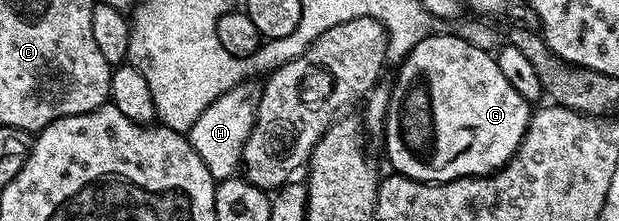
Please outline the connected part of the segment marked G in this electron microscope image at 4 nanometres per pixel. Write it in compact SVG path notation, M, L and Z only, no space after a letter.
M429 36L424 38L416 45L410 53L406 55L405 60L397 65L398 77L392 80L390 89L390 101L388 102L388 114L386 115L386 130L384 141L386 140L386 156L390 159L390 164L395 173L400 176L406 176L410 180L419 180L425 184L443 184L449 180L459 180L465 176L489 176L492 172L497 172L514 155L520 146L520 142L526 133L526 127L530 124L532 115L531 101L525 100L504 78L504 73L500 71L497 59L491 53L484 50L476 50L476 46L468 46L464 38L455 36Z

